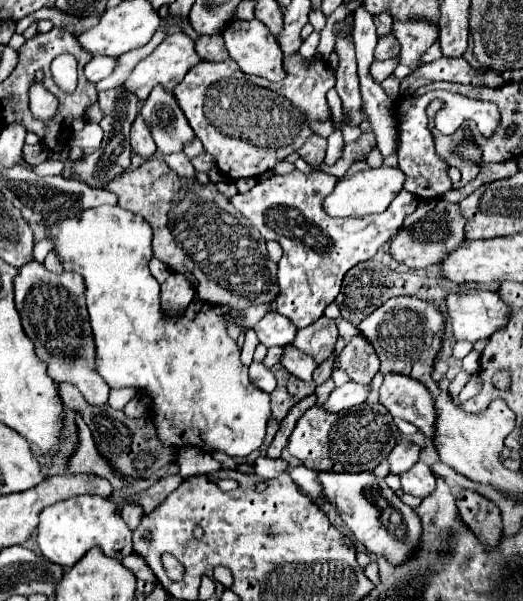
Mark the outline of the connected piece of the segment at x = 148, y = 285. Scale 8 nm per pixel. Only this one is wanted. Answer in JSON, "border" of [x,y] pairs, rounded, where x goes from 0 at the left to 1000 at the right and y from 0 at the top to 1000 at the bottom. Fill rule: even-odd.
{"border":[[[185,343],[159,349],[151,359],[136,359],[120,369],[90,376],[86,393],[101,399],[101,416],[120,439],[120,449],[159,459],[163,502],[182,569],[185,619],[212,646],[250,642],[262,646],[270,659],[277,656],[289,662],[289,696],[296,702],[304,732],[315,742],[369,742],[400,755],[426,752],[442,762],[472,762],[503,739],[511,702],[518,696],[514,656],[476,636],[472,612],[457,599],[453,569],[434,556],[434,529],[442,529],[453,542],[484,546],[514,519],[514,506],[449,516],[442,509],[403,509],[384,499],[369,499],[354,522],[342,529],[319,529],[308,519],[304,469],[285,453],[285,433],[293,429],[293,383],[285,369],[228,343]]]}

